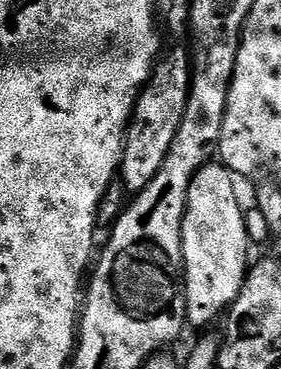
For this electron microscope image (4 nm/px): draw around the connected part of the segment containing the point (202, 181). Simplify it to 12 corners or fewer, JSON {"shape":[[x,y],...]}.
{"shape":[[212,160],[183,213],[187,322],[207,326],[247,278],[236,175]]}

